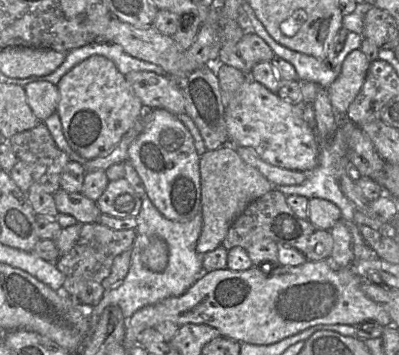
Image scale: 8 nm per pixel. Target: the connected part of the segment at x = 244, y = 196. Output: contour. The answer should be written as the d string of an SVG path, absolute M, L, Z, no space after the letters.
M224 145L218 149L206 150L199 158L203 225L196 250L200 254L220 246L230 226L244 209L275 188L256 168L242 160L236 147L238 146Z

